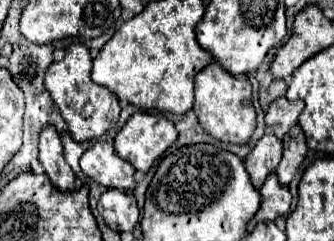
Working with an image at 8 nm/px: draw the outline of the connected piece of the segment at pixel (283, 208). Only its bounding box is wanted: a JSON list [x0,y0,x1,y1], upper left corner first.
[254,174,292,222]

